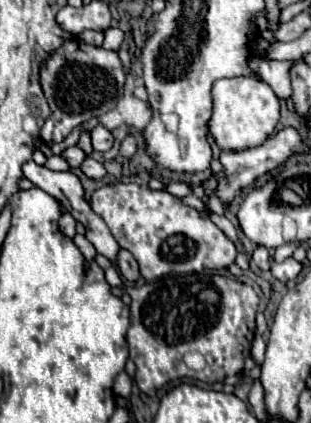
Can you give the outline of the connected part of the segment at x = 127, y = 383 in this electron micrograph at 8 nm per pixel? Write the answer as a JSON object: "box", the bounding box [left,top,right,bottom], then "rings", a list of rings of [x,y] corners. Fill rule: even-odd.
{"box":[113,371,133,398],"rings":[[[125,371],[120,372],[114,382],[113,391],[116,397],[130,398],[133,380]]]}

